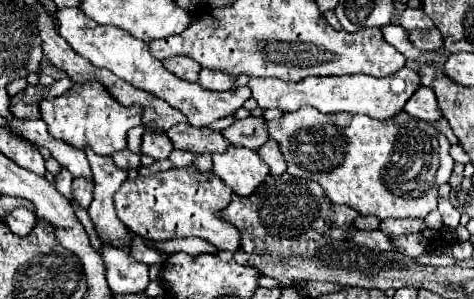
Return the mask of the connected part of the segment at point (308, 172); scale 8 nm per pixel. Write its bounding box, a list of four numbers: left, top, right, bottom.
[267,106,453,218]

